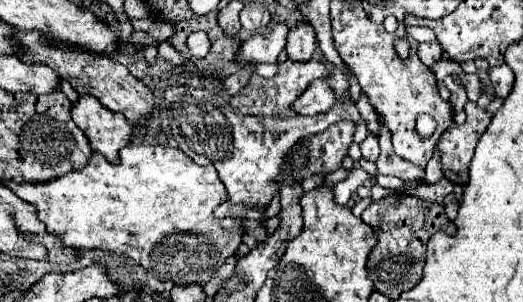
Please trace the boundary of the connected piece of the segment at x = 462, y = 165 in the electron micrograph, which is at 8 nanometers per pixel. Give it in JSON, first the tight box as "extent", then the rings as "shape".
{"extent":[438,102,492,186],"shape":[[[474,102],[466,104],[466,122],[462,126],[450,126],[438,140],[442,172],[452,184],[464,186],[468,182],[468,166],[474,156],[474,148],[488,128],[492,114],[486,108],[478,108]]]}

